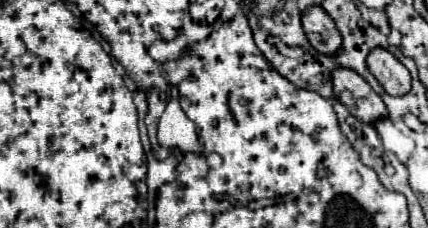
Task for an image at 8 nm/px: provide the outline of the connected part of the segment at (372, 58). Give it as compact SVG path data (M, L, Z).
M373 49L367 55L367 67L389 95L405 95L411 89L411 75L387 49Z

